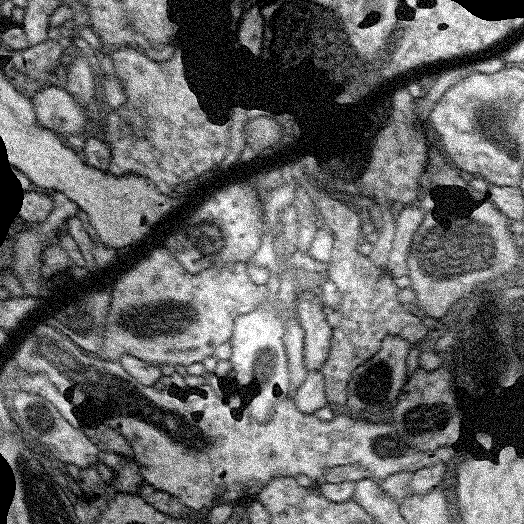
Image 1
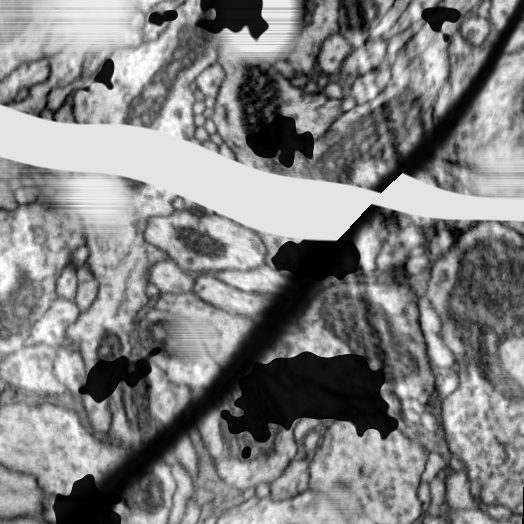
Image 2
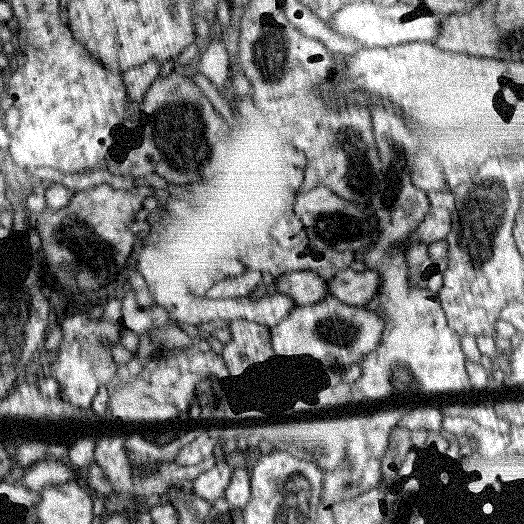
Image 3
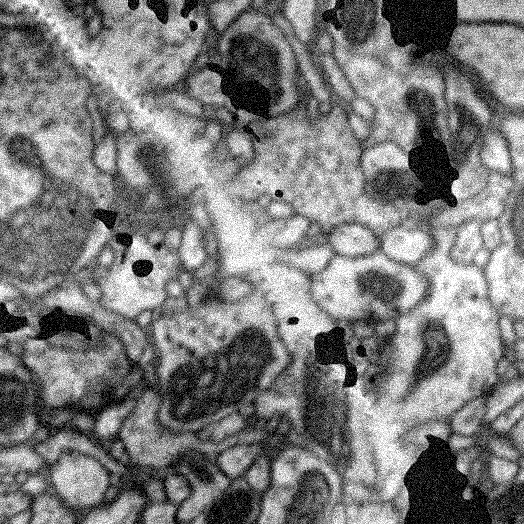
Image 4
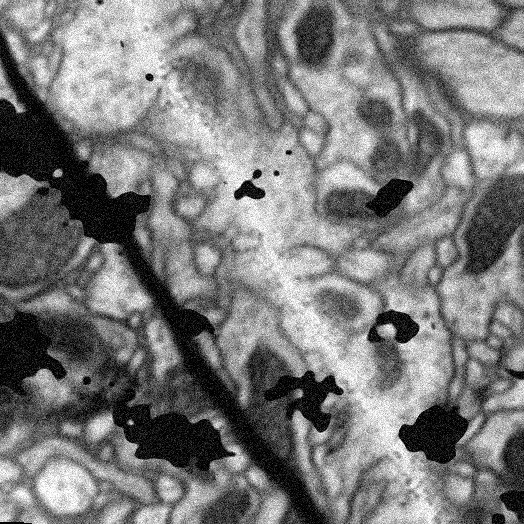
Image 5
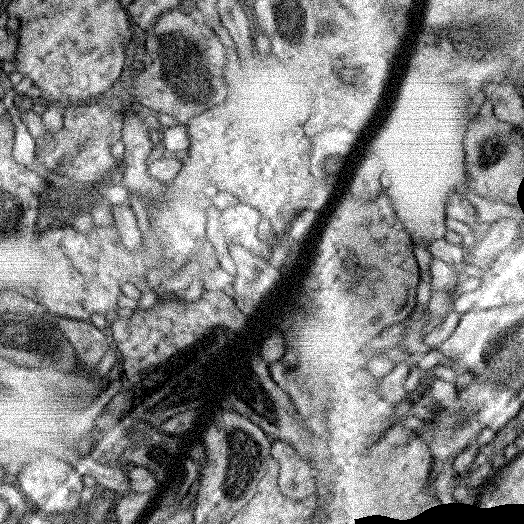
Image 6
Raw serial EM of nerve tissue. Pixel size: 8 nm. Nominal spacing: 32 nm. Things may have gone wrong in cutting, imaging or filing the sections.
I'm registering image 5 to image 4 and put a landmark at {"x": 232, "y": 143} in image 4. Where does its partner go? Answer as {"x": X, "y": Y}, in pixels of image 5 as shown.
{"x": 197, "y": 178}

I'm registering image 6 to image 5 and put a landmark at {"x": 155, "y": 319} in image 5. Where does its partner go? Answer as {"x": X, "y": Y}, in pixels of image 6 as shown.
{"x": 120, "y": 319}

